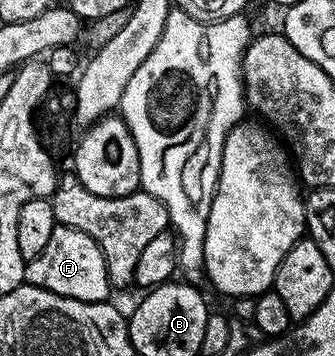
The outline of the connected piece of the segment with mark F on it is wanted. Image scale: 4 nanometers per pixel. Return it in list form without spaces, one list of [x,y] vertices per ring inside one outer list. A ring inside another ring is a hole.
[[[56,226],[50,242],[37,259],[27,260],[24,268],[27,286],[41,287],[50,293],[87,303],[102,303],[109,298],[110,288],[106,273],[106,257],[94,237],[86,237],[82,229]]]

